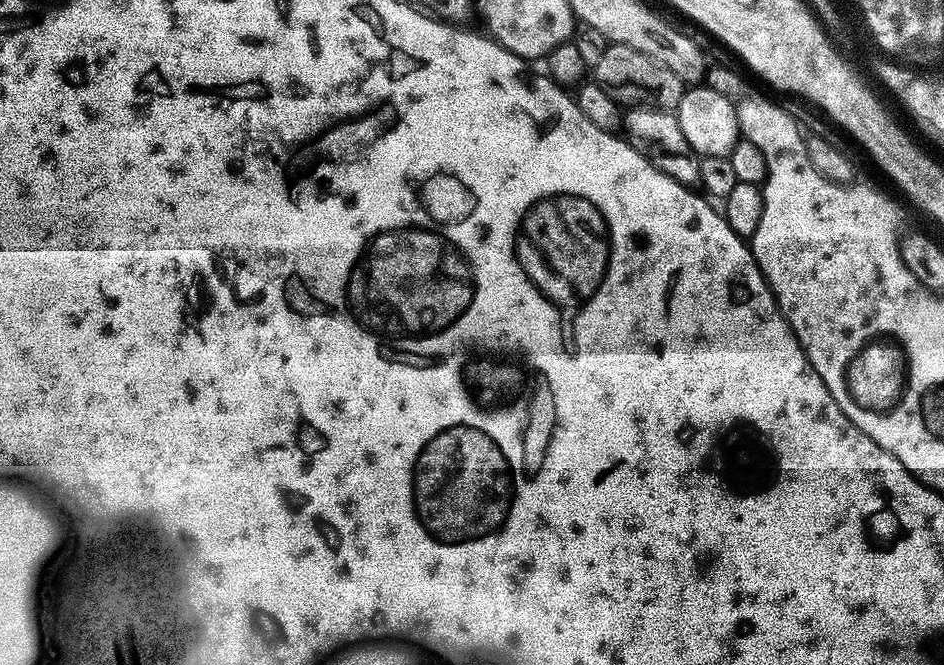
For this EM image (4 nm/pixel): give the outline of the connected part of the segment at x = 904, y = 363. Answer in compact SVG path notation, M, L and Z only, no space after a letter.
M878 328L872 336L864 336L860 340L854 354L848 356L848 362L844 364L842 376L844 392L860 410L876 416L892 416L904 402L910 388L908 346L900 336L886 332L886 328Z

